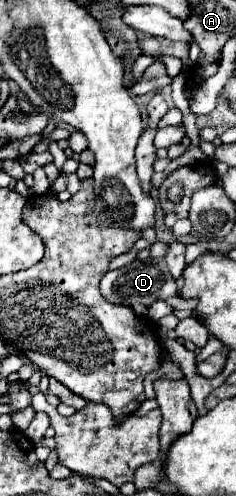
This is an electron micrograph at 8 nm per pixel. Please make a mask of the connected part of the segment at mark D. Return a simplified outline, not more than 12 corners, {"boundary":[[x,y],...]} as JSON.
{"boundary":[[163,259],[133,261],[101,277],[101,295],[149,307],[177,295]]}

